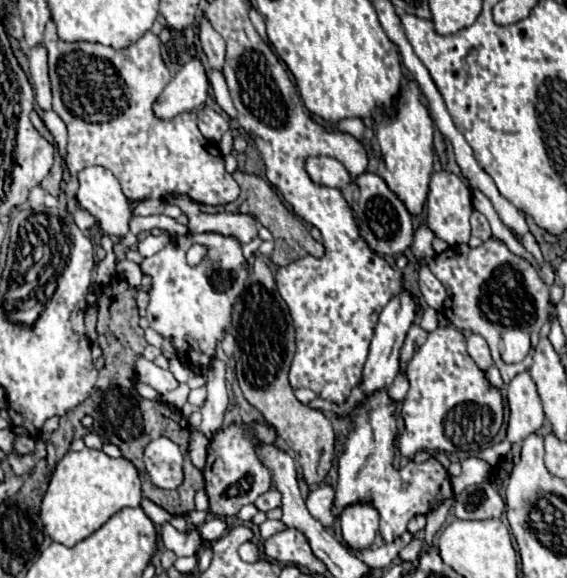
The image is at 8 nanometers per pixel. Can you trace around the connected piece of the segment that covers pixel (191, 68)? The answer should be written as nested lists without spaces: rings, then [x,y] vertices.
[[[192,57],[180,67],[176,77],[166,85],[154,105],[158,119],[172,119],[178,113],[192,111],[200,107],[208,97],[208,79],[202,63]]]

